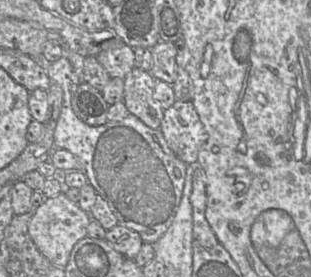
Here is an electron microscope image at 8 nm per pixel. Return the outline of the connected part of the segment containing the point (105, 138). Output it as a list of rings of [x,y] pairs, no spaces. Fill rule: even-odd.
[[[63,48],[62,56],[57,61],[52,62],[51,65],[46,69],[46,72],[51,80],[51,83],[57,84],[62,89],[62,108],[61,108],[60,115],[56,121],[56,125],[55,125],[54,132],[53,132],[54,148],[68,150],[69,152],[71,152],[72,154],[74,154],[75,156],[81,159],[83,163],[83,172],[87,176],[88,183],[92,185],[92,187],[95,189],[97,194],[107,202],[107,204],[113,211],[118,221],[118,225],[137,232],[142,238],[144,243],[154,244],[157,240],[159,240],[166,233],[166,231],[169,229],[173,220],[176,217],[176,214],[180,207],[180,203],[181,203],[182,196],[183,196],[183,190],[185,186],[187,172],[191,165],[181,160],[174,154],[174,152],[167,145],[162,133],[158,129],[150,128],[149,126],[144,124],[139,118],[131,114],[128,115],[124,119],[121,119],[118,121],[108,121],[103,125],[97,125],[97,126],[90,126],[82,122],[76,116],[76,114],[74,113],[71,107],[71,99],[77,87],[83,82],[81,81],[80,76],[78,76],[76,72],[74,71],[71,61],[65,55],[64,48]]]

